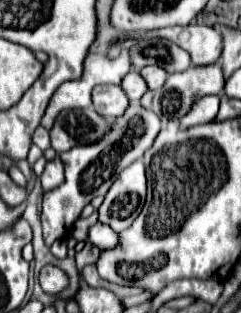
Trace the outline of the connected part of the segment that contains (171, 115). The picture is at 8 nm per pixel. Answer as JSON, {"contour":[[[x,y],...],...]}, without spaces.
{"contour":[[[190,66],[190,70],[170,74],[166,84],[154,92],[152,110],[158,114],[162,124],[180,120],[186,116],[194,102],[206,94],[220,94],[224,88],[222,68],[212,66]]]}

